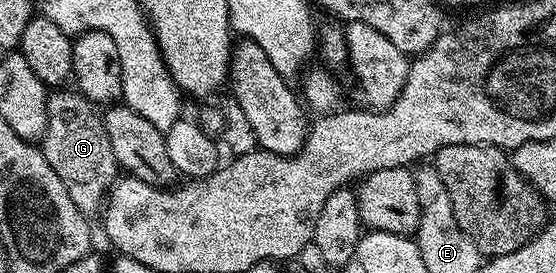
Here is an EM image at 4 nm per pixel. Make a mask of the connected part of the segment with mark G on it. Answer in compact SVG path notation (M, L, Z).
M53 89L46 104L48 123L42 139L42 149L50 168L54 168L62 184L66 184L70 200L74 200L78 208L84 206L85 214L96 212L95 197L99 185L93 178L97 175L103 177L106 172L112 170L110 140L106 136L106 128L102 125L101 115L98 110L96 114L96 110L97 107L75 89Z

